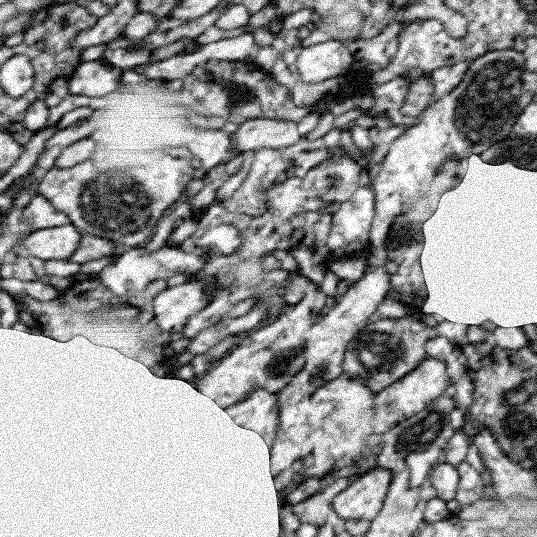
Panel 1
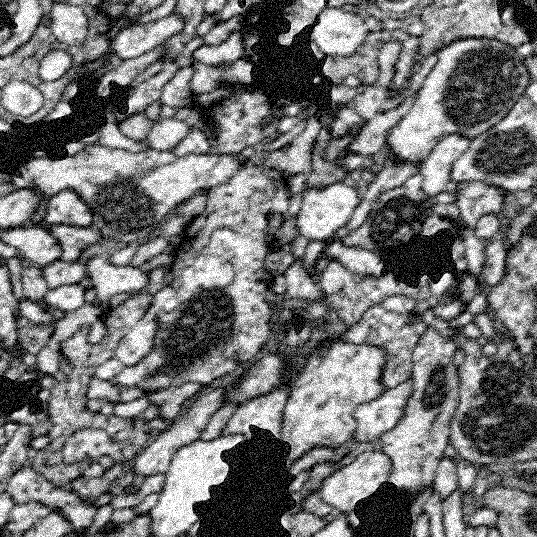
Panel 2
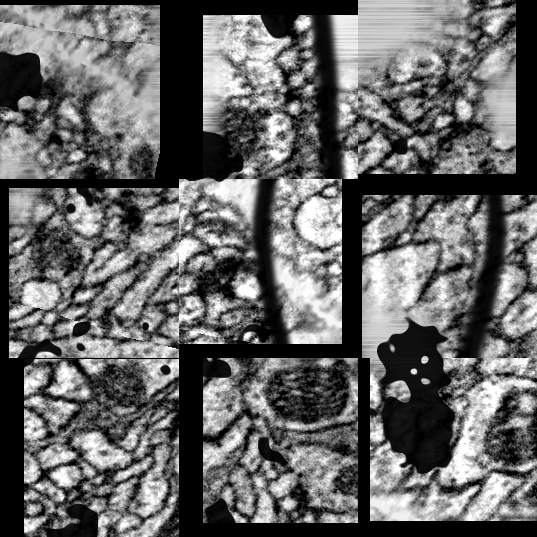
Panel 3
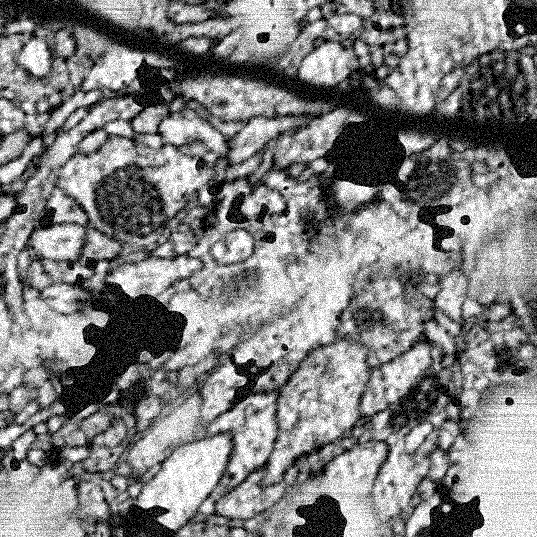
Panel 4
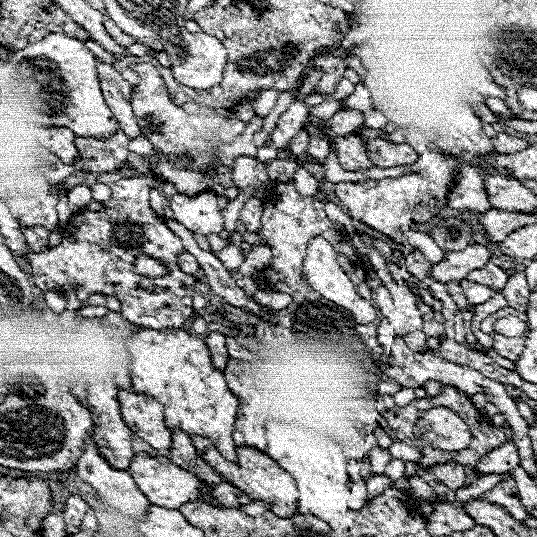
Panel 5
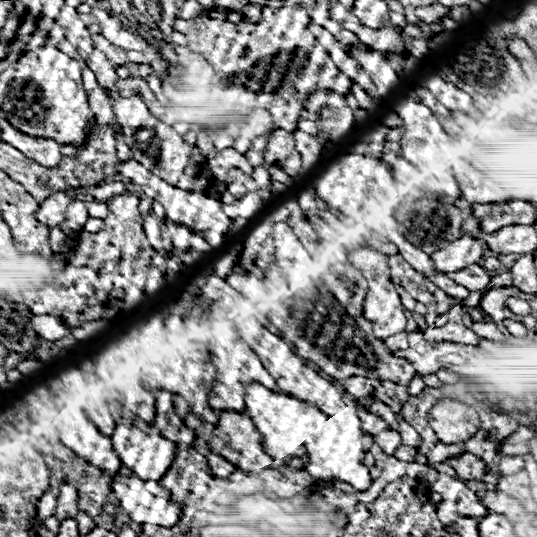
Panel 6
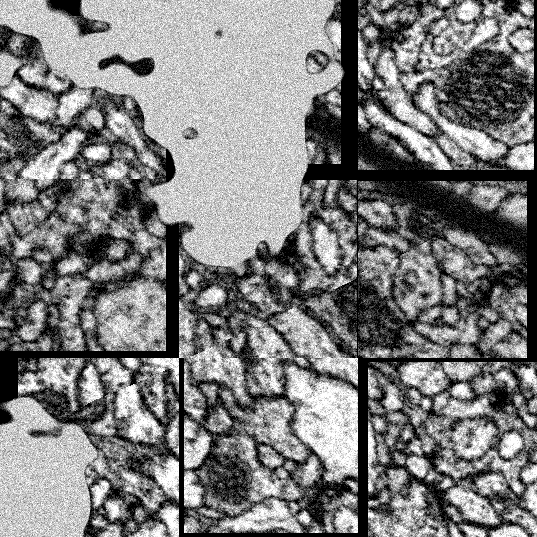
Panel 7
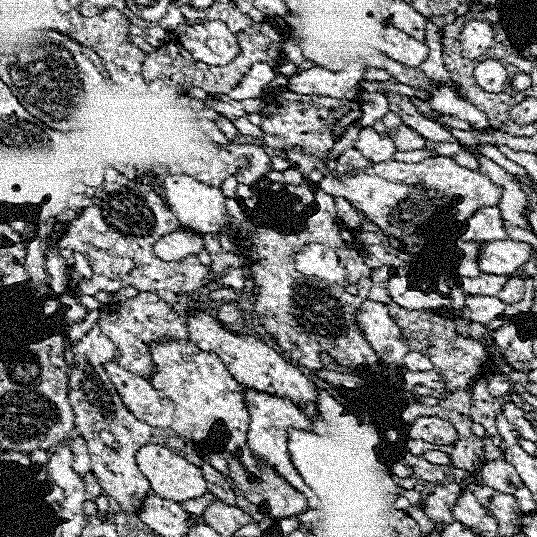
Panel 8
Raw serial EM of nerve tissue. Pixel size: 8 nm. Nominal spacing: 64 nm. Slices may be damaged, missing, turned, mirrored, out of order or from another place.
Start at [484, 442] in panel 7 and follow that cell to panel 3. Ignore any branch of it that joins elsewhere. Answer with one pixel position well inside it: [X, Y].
[419, 60]

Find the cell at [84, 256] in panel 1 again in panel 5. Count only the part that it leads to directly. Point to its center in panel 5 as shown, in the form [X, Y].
[497, 223]

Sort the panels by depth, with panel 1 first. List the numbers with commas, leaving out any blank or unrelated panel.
1, 4, 8, 2, 3, 5, 6, 7

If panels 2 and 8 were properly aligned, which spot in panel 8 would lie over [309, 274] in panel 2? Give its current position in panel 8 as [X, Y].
[216, 263]

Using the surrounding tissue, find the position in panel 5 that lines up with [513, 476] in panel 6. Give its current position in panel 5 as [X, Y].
[501, 488]

